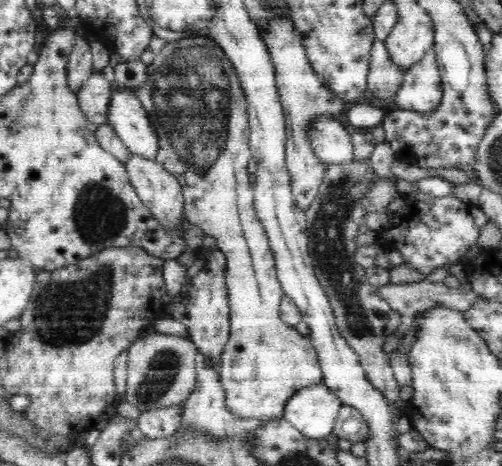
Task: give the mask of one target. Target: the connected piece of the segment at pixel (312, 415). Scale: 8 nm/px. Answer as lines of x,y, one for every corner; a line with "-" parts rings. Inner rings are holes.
310,384
285,403
283,418
307,438
322,439
333,432
343,403
326,384

